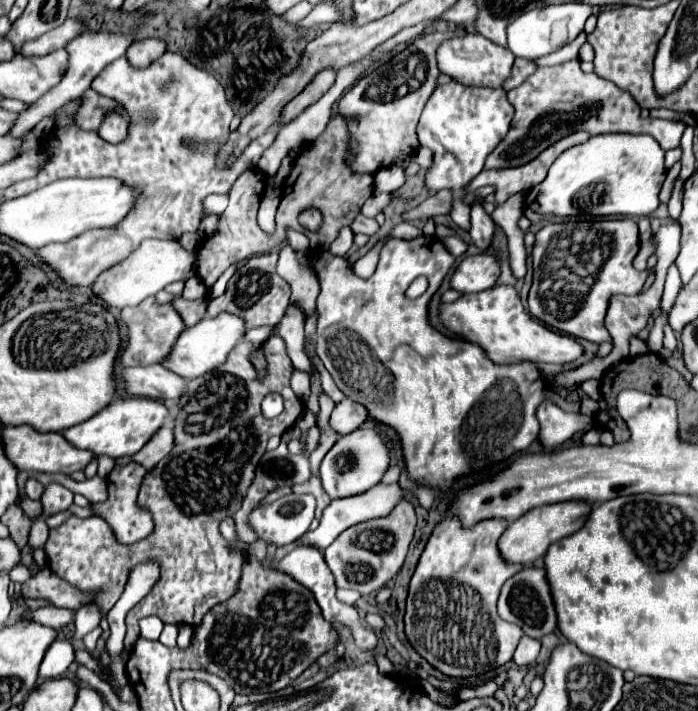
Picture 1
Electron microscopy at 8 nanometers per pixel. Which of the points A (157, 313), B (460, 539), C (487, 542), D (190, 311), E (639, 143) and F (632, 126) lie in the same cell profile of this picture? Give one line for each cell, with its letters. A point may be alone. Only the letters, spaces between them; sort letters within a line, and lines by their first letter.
A
B C
D
E
F

